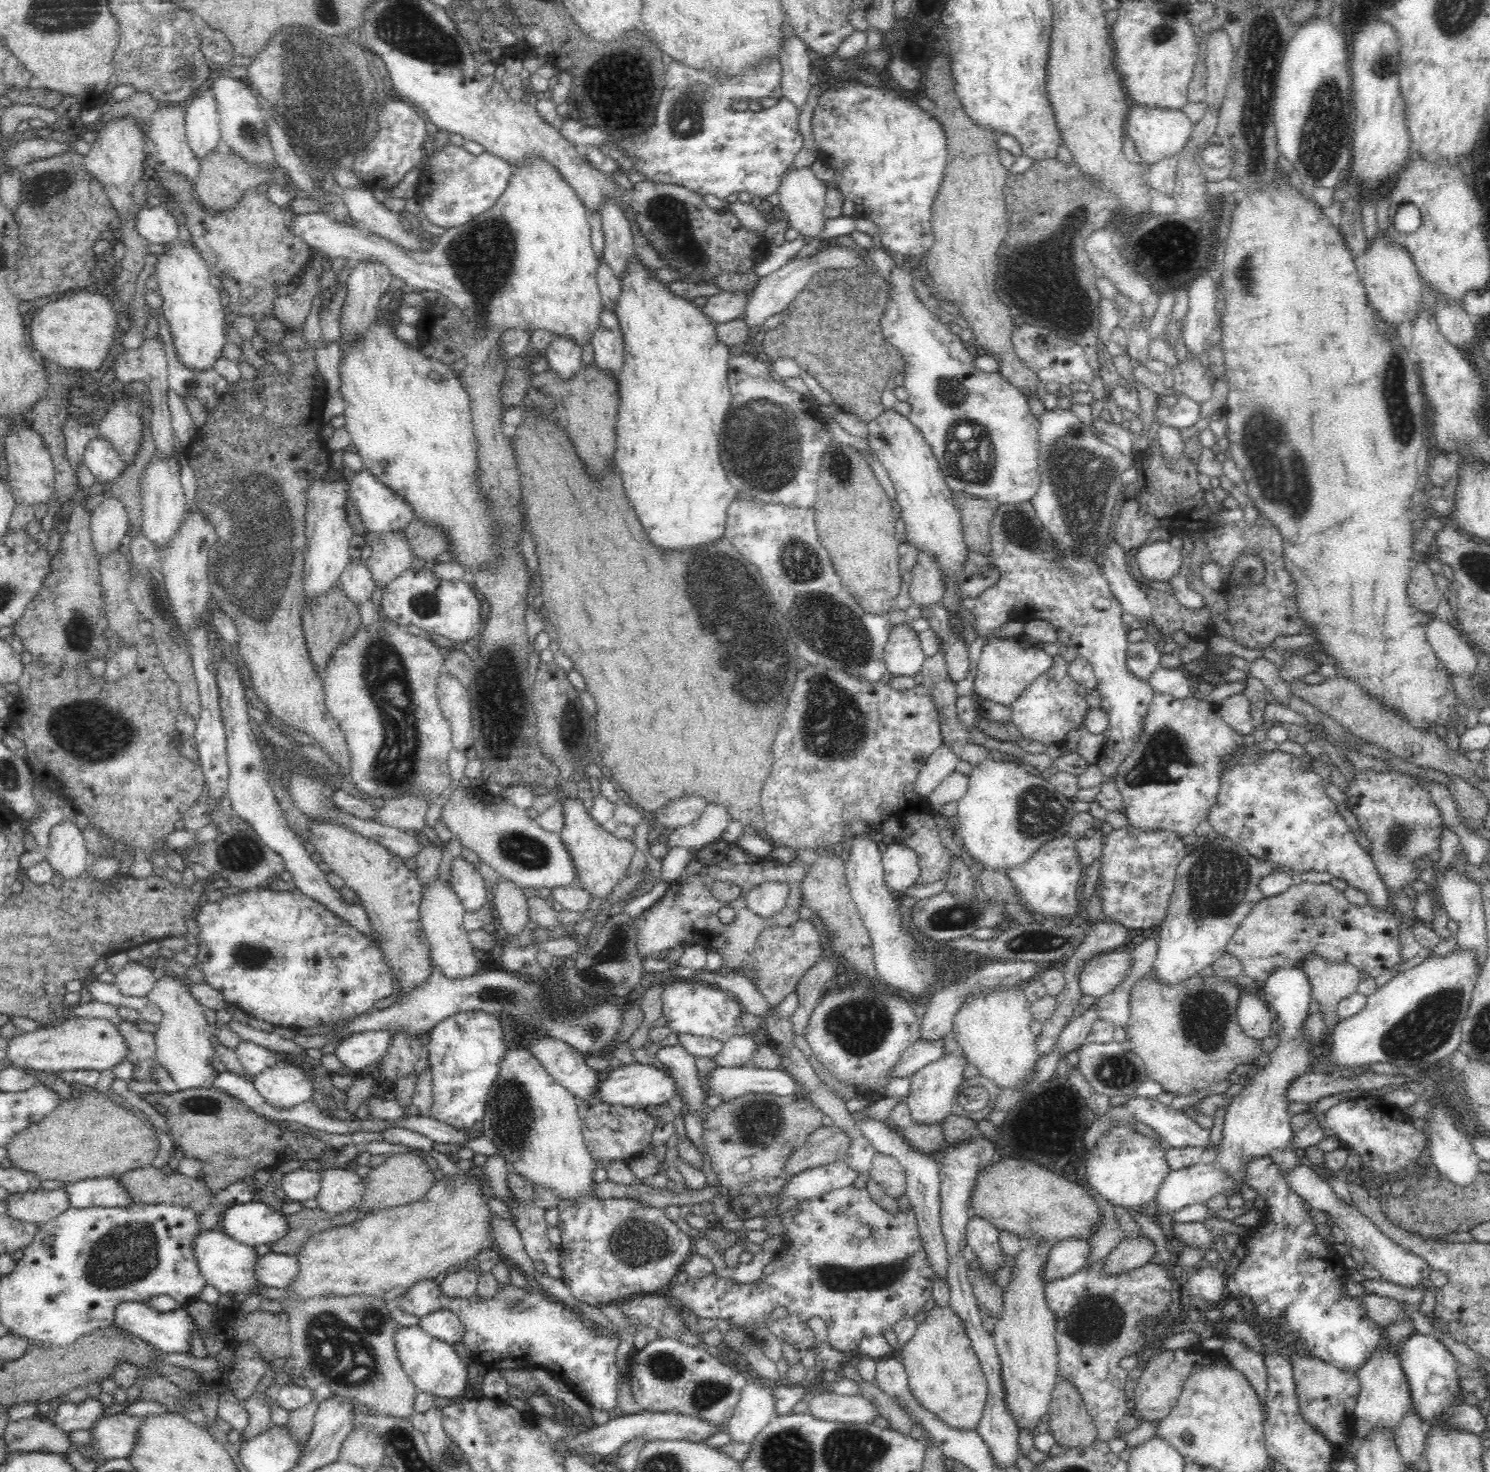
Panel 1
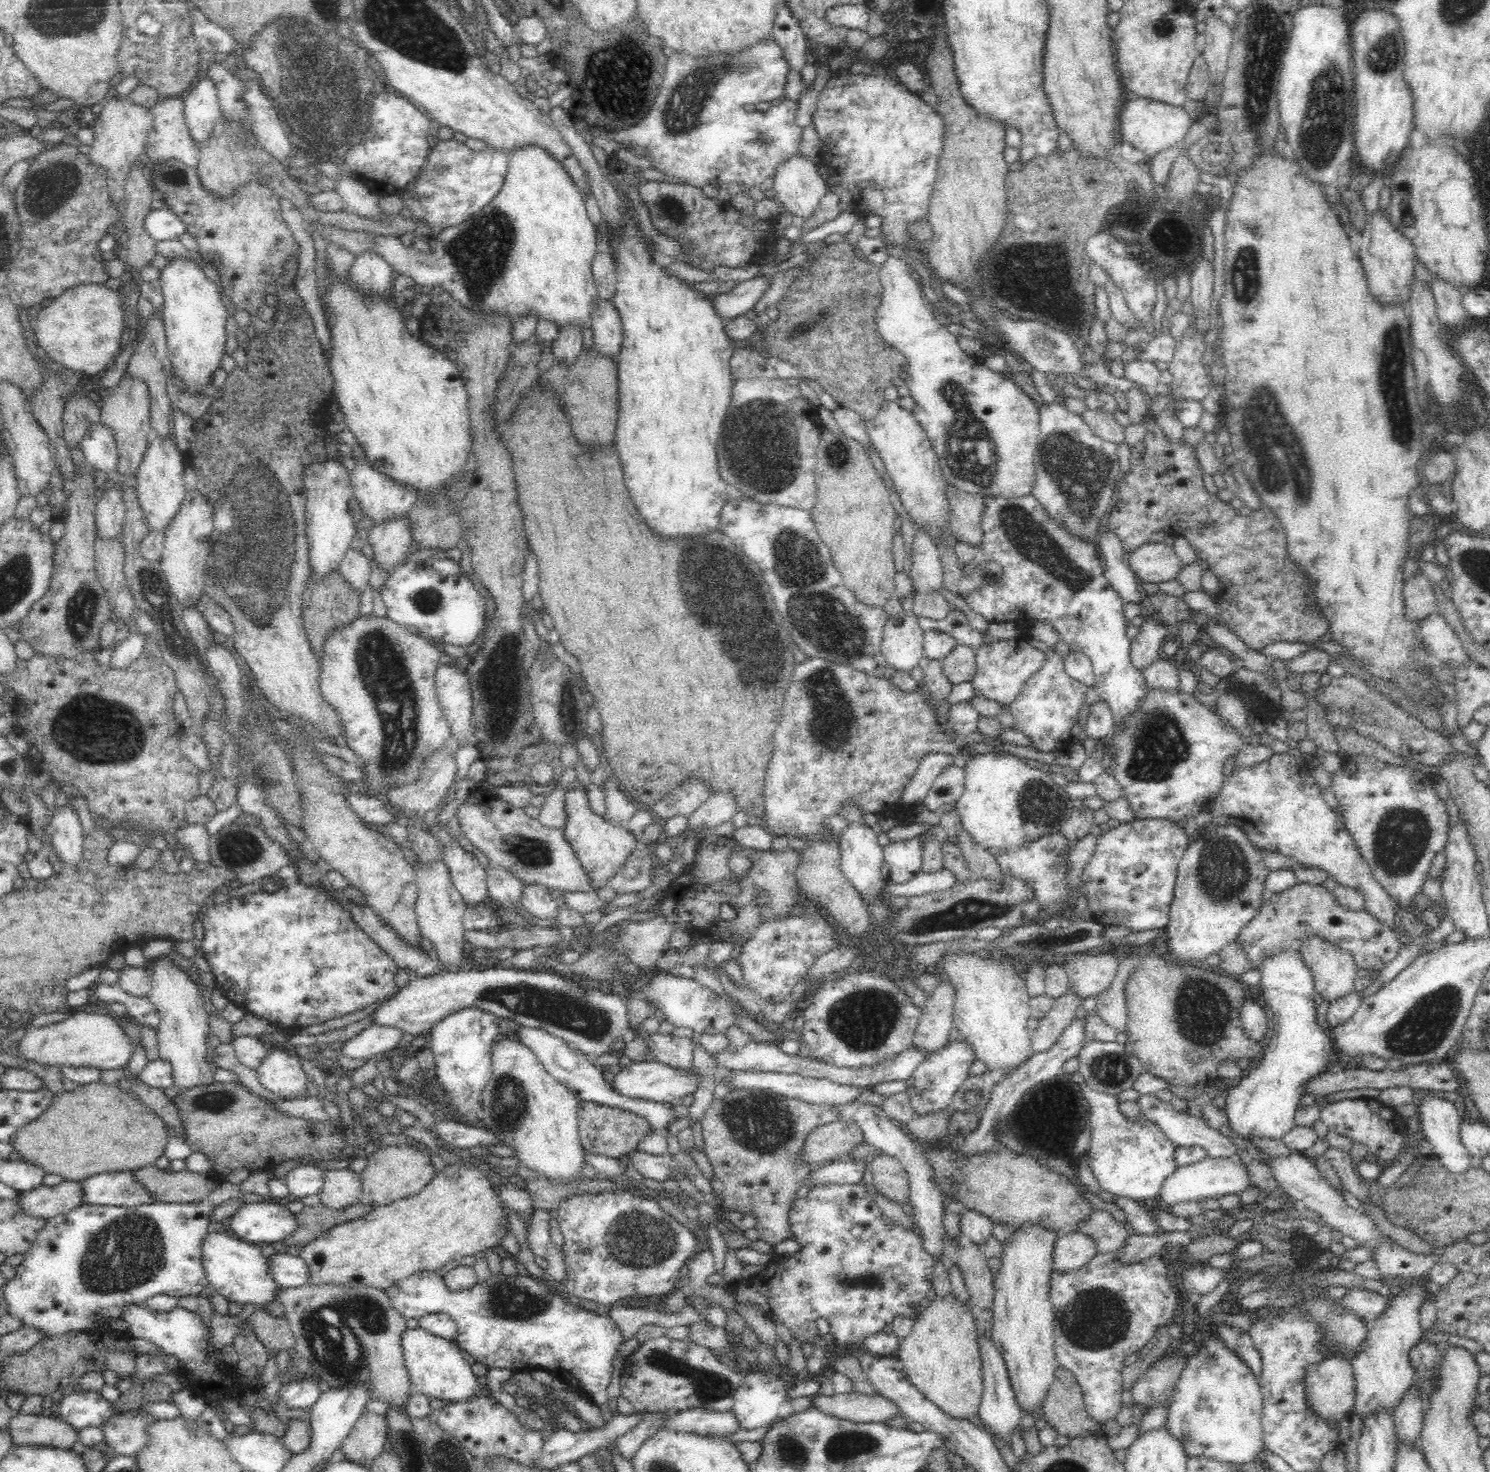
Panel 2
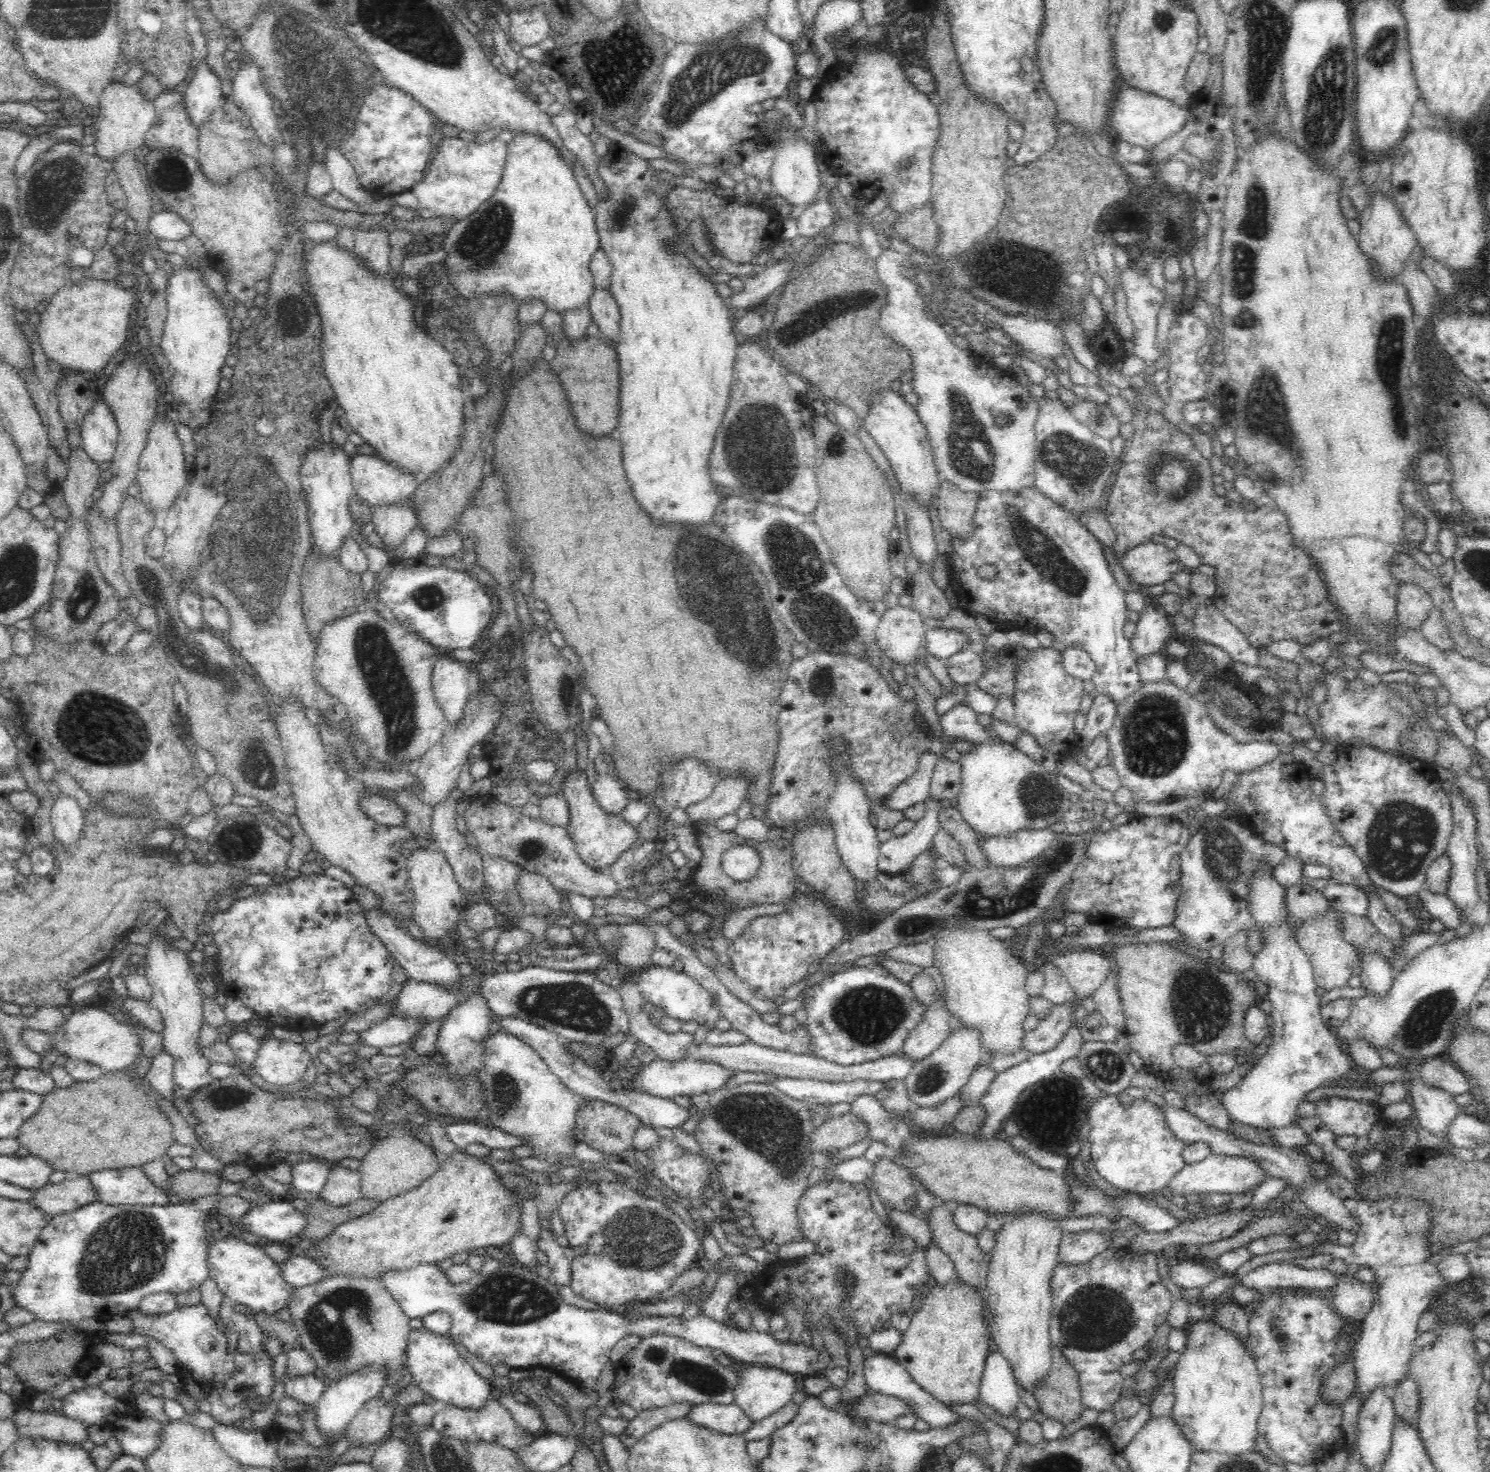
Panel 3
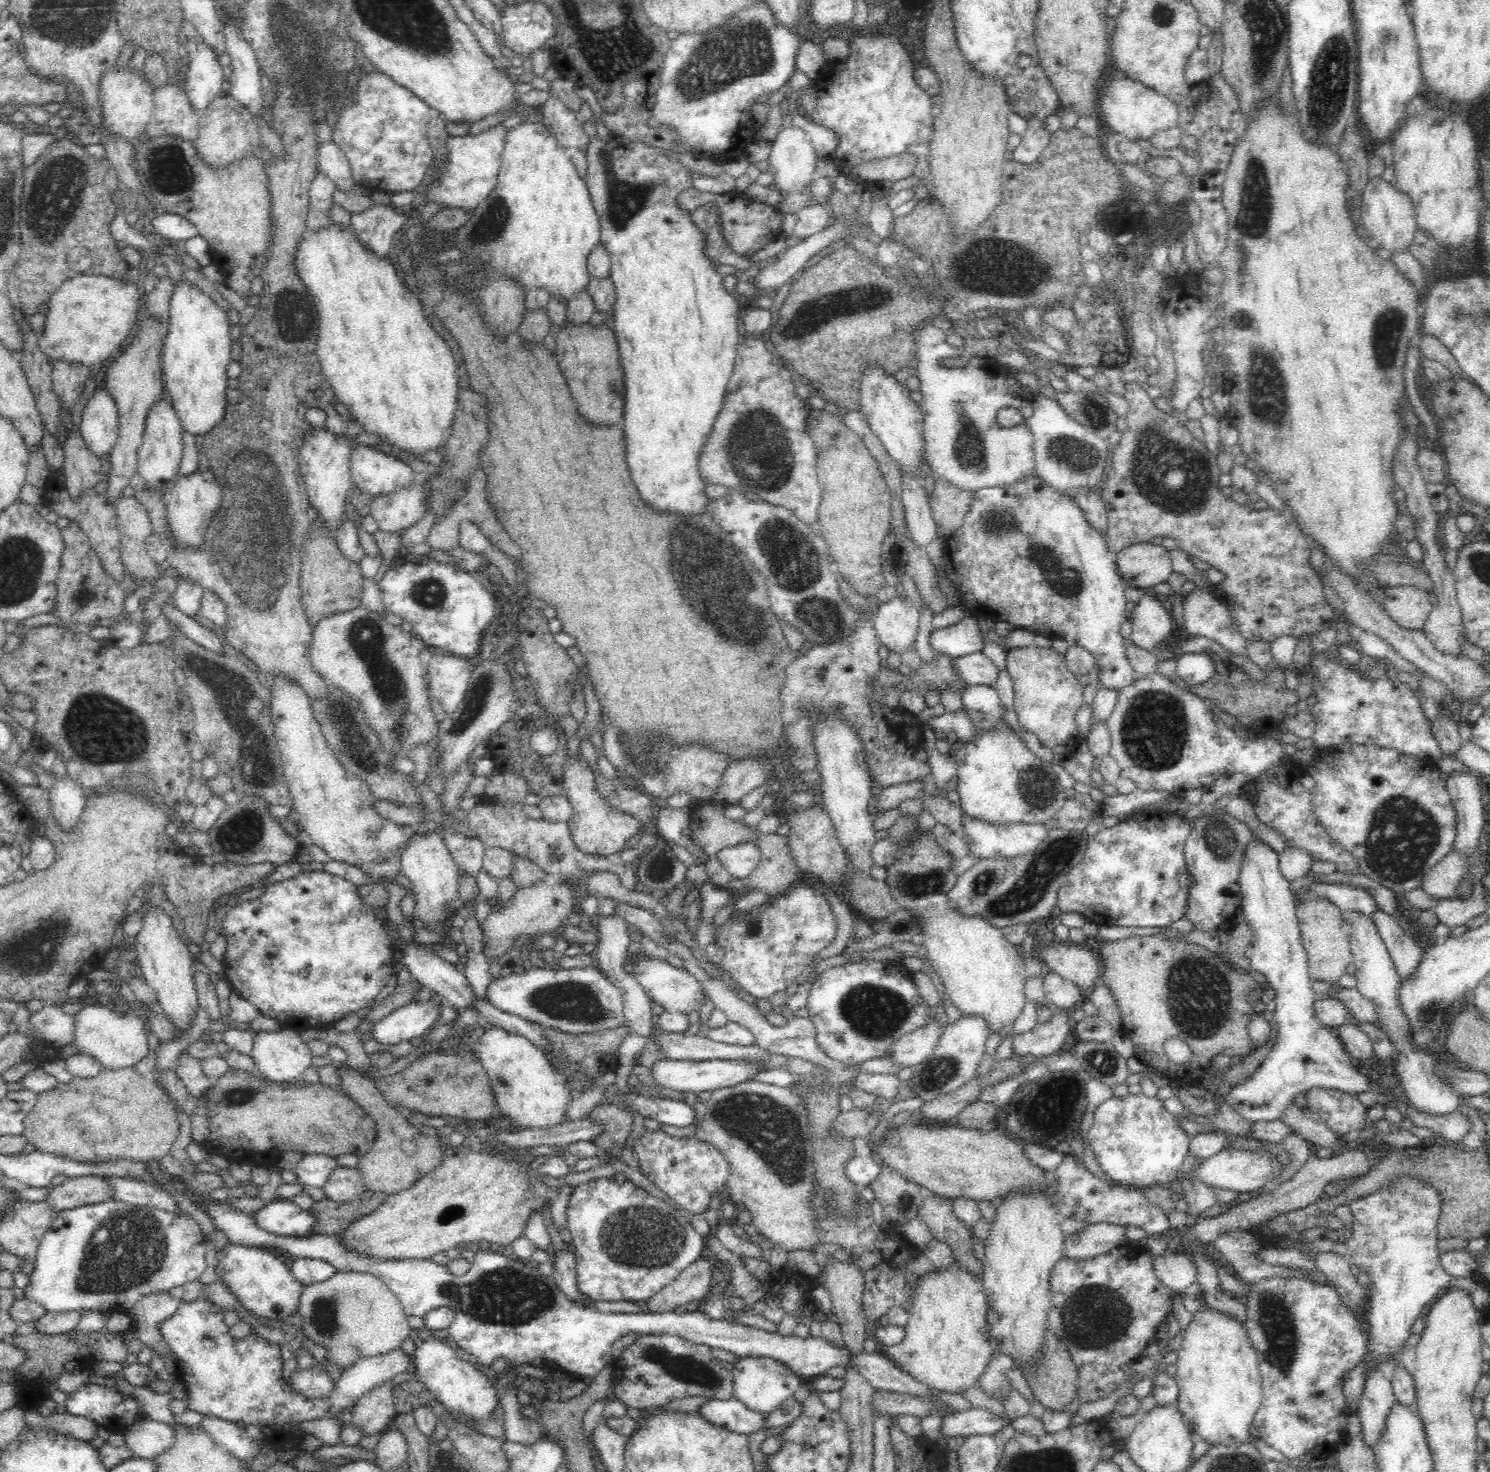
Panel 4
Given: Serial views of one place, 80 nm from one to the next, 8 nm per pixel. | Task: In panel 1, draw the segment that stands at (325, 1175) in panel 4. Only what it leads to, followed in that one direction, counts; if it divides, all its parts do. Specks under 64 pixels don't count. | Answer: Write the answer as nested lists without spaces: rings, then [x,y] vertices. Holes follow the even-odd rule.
[[[294,1170],[286,1174],[279,1184],[288,1202],[303,1203],[317,1198],[321,1174],[312,1170]]]

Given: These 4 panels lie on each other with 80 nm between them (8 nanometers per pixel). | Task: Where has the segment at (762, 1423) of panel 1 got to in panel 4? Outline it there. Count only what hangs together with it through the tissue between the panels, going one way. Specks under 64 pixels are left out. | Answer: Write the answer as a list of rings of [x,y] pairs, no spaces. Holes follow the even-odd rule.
[[[739,1358],[729,1368],[734,1375],[733,1397],[740,1400],[751,1412],[768,1415],[784,1401],[793,1397],[801,1387],[802,1378],[773,1358]]]

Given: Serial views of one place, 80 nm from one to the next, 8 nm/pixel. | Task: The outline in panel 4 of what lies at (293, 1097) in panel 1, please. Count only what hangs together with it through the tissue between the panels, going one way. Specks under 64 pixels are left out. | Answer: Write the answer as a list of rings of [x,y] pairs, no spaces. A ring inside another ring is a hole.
[[[284,1028],[275,1032],[256,1031],[251,1058],[266,1080],[290,1083],[312,1066],[312,1051],[303,1033]]]

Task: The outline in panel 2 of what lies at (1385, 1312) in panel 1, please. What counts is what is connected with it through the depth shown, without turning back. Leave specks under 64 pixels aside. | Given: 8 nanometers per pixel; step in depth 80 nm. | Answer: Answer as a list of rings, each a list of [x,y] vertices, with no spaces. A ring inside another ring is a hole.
[[[1351,1288],[1340,1303],[1368,1324],[1374,1324],[1387,1309],[1389,1299],[1366,1289]]]

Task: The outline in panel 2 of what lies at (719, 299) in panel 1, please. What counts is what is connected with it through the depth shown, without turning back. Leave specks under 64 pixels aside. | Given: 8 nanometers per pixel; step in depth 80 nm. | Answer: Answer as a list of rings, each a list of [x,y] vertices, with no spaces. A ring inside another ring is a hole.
[[[760,274],[756,278],[736,283],[730,290],[717,294],[712,299],[712,307],[722,320],[730,320],[740,315],[749,315],[752,306],[758,302],[768,288],[766,277]]]

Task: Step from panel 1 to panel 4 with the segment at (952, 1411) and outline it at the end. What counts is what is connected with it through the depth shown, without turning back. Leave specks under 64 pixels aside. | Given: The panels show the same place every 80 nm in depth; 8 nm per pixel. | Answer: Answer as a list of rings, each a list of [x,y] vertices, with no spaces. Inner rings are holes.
[[[953,1261],[947,1271],[932,1272],[919,1276],[910,1288],[909,1319],[907,1320],[904,1338],[894,1346],[882,1345],[879,1351],[888,1356],[898,1369],[908,1372],[916,1381],[922,1382],[930,1390],[940,1393],[958,1395],[967,1389],[976,1387],[980,1376],[985,1372],[993,1355],[997,1354],[996,1344],[989,1338],[986,1312],[988,1297],[985,1293],[983,1279],[962,1269]]]

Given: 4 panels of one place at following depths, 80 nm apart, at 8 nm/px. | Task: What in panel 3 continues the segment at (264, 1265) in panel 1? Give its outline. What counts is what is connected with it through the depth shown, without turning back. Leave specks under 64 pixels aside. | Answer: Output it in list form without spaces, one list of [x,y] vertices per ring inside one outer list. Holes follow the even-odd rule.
[[[300,1251],[286,1258],[278,1264],[278,1267],[280,1267],[282,1279],[292,1288],[314,1284],[326,1276],[326,1271],[316,1264],[316,1261],[312,1261]]]

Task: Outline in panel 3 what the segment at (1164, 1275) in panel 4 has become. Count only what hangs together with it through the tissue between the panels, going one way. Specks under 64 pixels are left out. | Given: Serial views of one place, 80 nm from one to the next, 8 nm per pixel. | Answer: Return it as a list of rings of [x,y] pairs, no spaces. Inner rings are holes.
[[[1179,1258],[1176,1264],[1169,1267],[1169,1275],[1172,1282],[1176,1284],[1183,1292],[1190,1288],[1202,1289],[1213,1282],[1217,1276],[1220,1276],[1214,1267],[1196,1260],[1187,1260]]]

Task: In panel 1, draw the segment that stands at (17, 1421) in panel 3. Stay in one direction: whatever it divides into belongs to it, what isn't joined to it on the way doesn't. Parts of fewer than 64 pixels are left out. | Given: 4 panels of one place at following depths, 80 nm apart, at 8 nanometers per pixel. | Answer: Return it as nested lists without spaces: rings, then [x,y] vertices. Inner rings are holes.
[[[38,1415],[9,1422],[3,1440],[8,1455],[16,1451],[66,1453],[71,1445],[69,1434],[61,1432],[52,1421]]]

